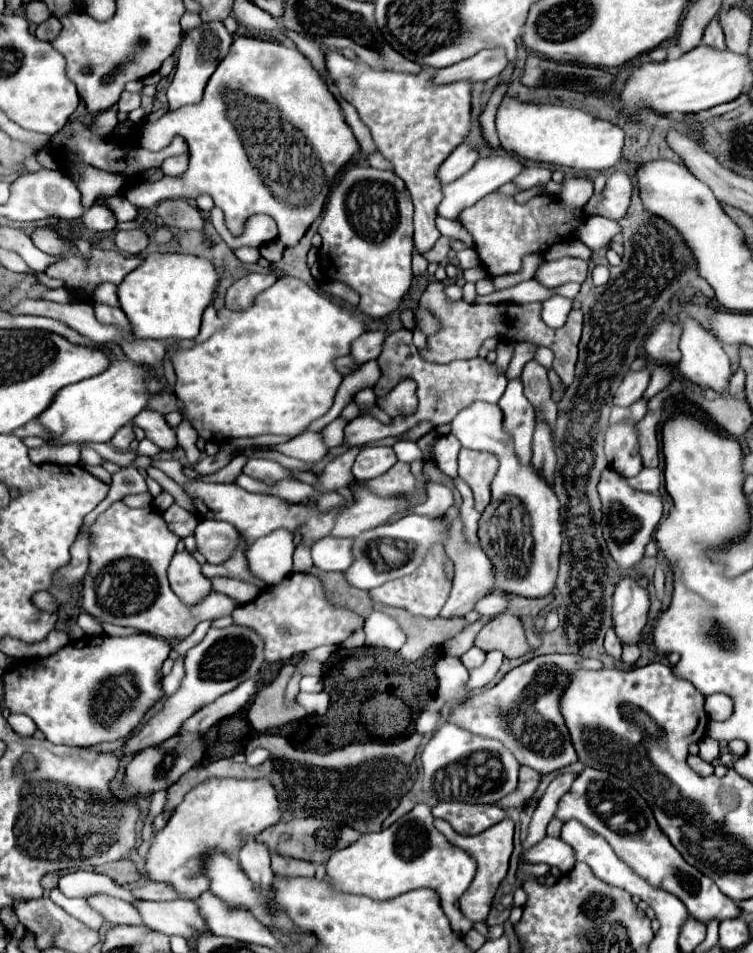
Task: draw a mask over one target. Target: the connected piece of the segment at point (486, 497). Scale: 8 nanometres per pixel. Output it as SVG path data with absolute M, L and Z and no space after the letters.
M460 449L458 455L458 475L474 491L474 507L478 513L490 503L490 483L498 471L496 455L488 451Z

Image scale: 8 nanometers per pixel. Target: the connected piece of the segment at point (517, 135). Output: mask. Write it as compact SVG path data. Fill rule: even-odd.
M504 95L496 113L496 131L500 145L506 153L514 153L520 159L550 163L558 167L572 167L578 171L604 171L622 161L624 131L604 119L574 107L552 103L524 103Z

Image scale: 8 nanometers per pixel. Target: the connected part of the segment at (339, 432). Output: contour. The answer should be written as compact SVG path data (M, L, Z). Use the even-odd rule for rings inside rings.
M334 419L330 425L326 425L326 427L320 431L324 445L330 447L330 449L340 447L342 441L344 441L344 427L346 427L346 421L340 423L340 419Z

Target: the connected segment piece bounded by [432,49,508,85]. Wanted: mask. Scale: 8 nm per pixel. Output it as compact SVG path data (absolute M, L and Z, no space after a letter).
M494 49L494 51L480 51L474 57L468 57L452 67L444 67L438 69L432 75L432 83L456 83L462 79L470 79L472 83L476 81L488 81L492 77L498 77L500 71L506 67L506 57L502 49Z

